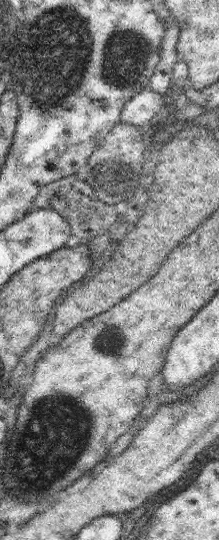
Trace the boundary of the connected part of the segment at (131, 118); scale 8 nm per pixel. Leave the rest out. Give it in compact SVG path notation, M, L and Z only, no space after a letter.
M150 88L143 90L141 93L134 95L134 98L127 105L124 105L121 121L142 127L156 113L160 113L164 98L165 95L155 93Z

